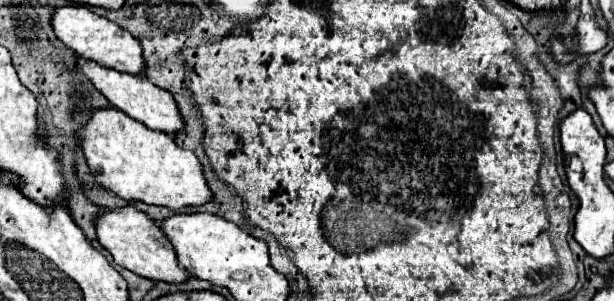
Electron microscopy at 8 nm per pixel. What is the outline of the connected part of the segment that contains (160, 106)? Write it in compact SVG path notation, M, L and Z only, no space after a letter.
M79 61L79 69L81 69L81 71L91 79L91 83L109 99L109 103L111 103L115 109L127 113L129 117L133 117L133 119L137 119L137 121L141 121L141 123L145 123L145 125L151 127L151 129L159 129L159 131L165 131L165 133L169 133L169 135L175 135L175 133L185 131L187 125L185 125L185 121L183 121L183 117L181 117L181 113L179 113L179 107L177 107L173 95L171 95L169 91L165 91L165 89L153 85L147 77L143 77L143 75L135 77L135 75L131 75L131 73L119 73L119 71L115 71L115 69L107 69L107 67L97 65L97 63L93 63L93 61Z

